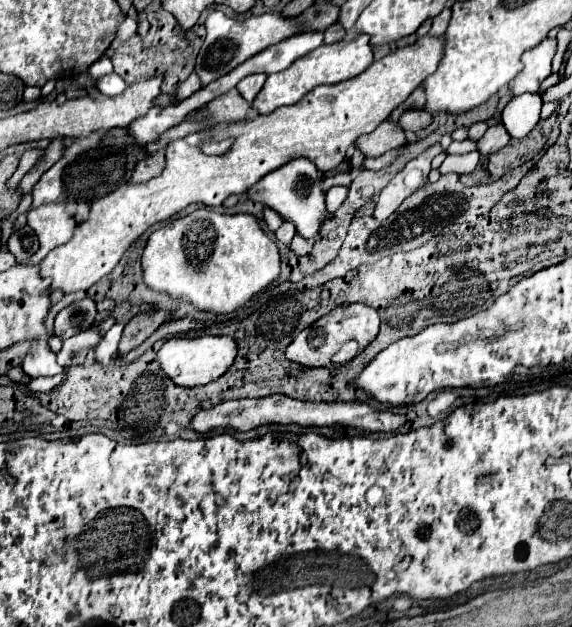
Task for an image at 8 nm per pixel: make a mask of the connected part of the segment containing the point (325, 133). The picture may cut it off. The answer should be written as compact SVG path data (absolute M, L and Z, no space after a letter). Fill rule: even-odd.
M426 34L414 46L400 48L396 52L390 52L382 60L376 60L368 70L364 70L356 78L350 78L346 82L332 84L332 86L316 86L312 92L308 92L300 102L296 102L292 106L280 106L276 112L272 112L268 116L258 116L250 122L234 122L234 124L228 124L228 128L216 130L218 140L228 138L228 136L234 138L230 152L226 152L224 156L208 156L196 144L188 144L184 140L176 140L176 142L168 144L166 170L148 182L124 184L118 190L114 190L112 194L106 194L106 196L98 198L96 202L92 202L88 222L84 222L82 226L76 228L70 242L54 248L40 262L40 274L44 278L52 280L52 288L50 288L52 292L58 288L62 288L64 294L88 290L100 278L104 278L106 274L112 272L112 268L118 264L122 254L130 248L130 244L136 238L140 238L148 230L148 226L162 222L162 220L168 220L172 214L180 212L182 208L186 208L192 202L202 202L206 206L220 206L230 194L244 194L262 176L266 176L268 172L284 166L286 162L290 162L298 156L310 158L320 172L334 170L344 160L350 144L354 144L362 134L372 132L380 122L384 122L392 114L392 110L398 108L398 104L402 104L438 68L438 62L444 54L444 44L446 44L444 36Z

